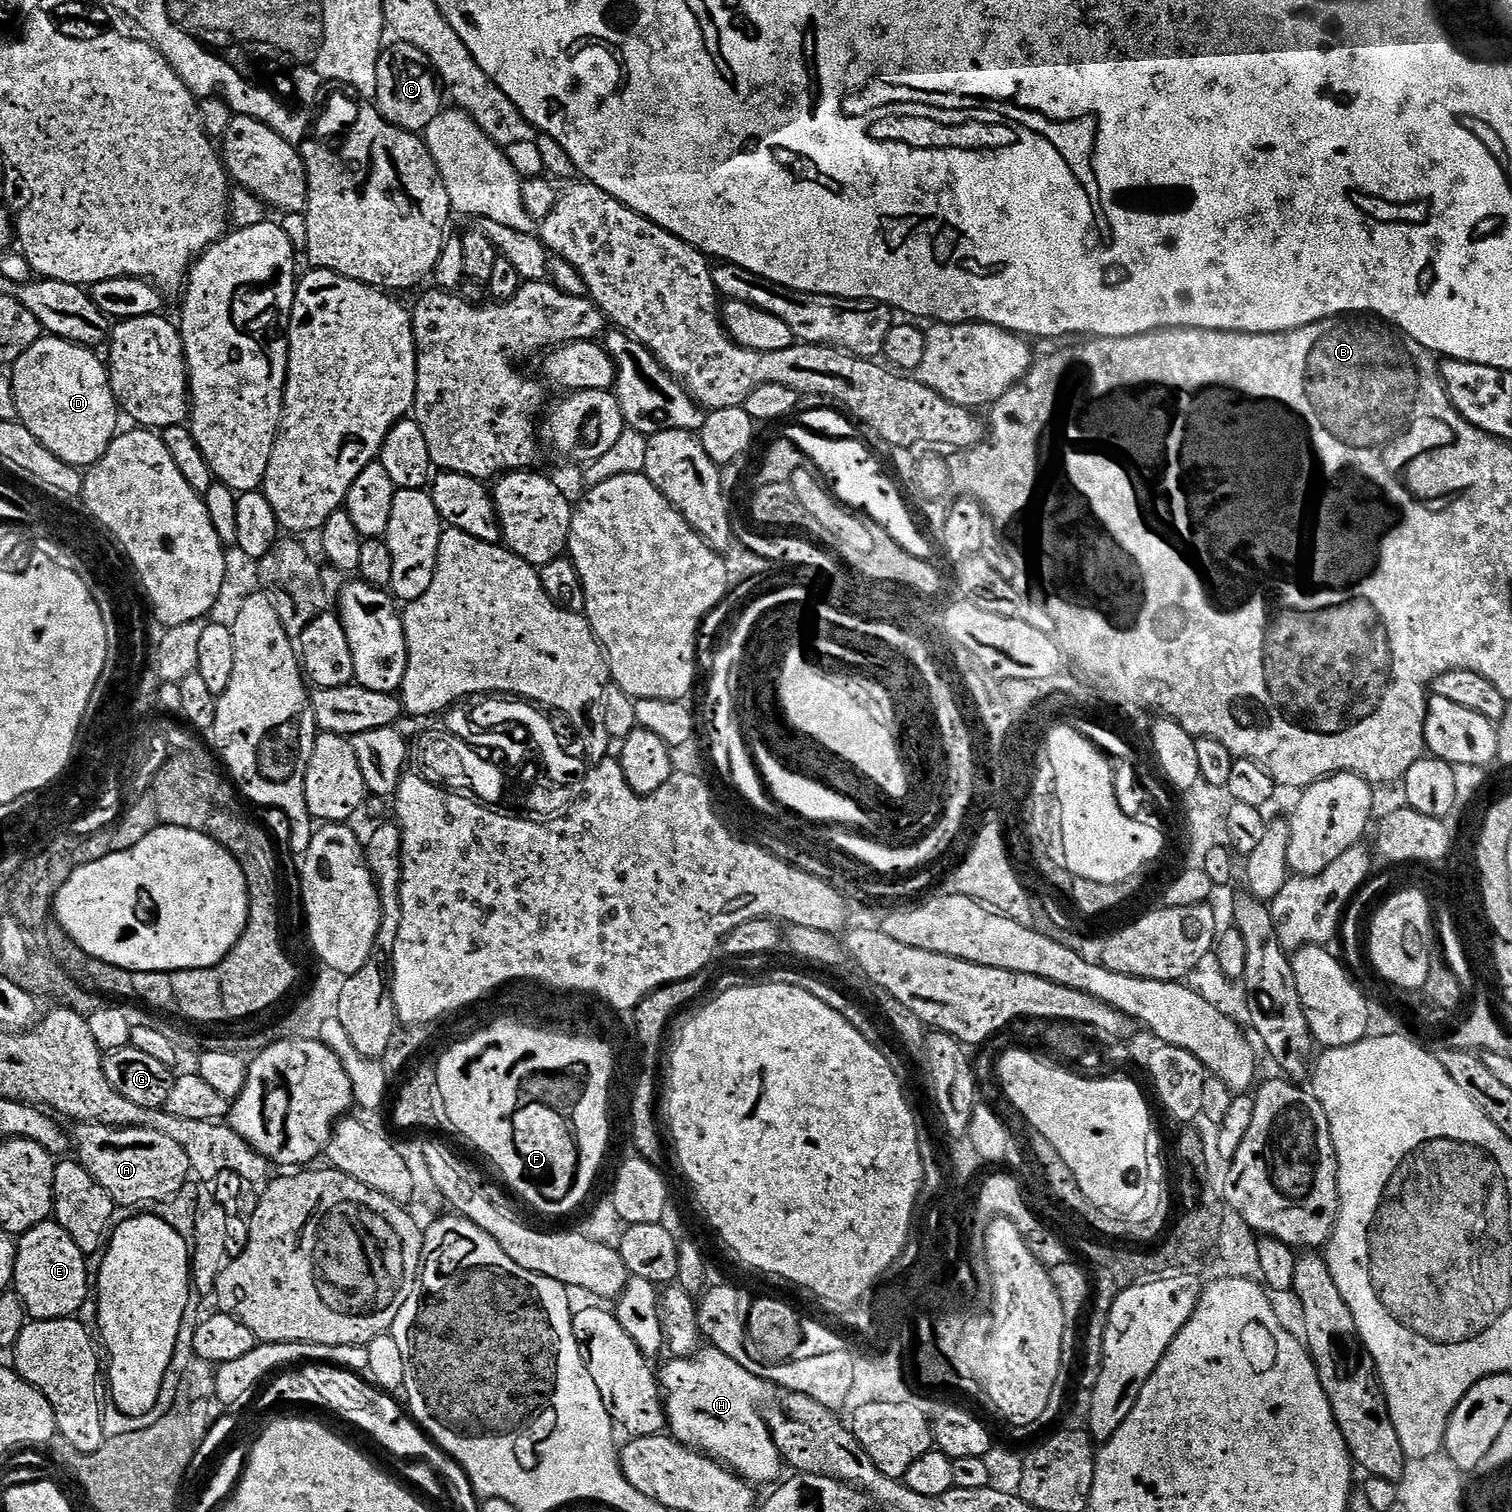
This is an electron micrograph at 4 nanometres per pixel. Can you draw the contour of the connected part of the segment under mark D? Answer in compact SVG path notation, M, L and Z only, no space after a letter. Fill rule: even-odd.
M47 334L41 335L38 346L34 346L34 350L52 350L44 358L52 358L50 362L54 364L66 362L66 356L64 354L54 356L54 350L60 350L60 352L66 350L68 354L66 366L70 372L66 372L66 378L58 376L60 380L56 380L54 376L46 376L44 372L40 378L34 380L34 372L32 372L32 378L26 376L18 384L10 384L10 390L18 390L14 410L22 410L22 414L28 410L42 412L40 416L19 416L19 423L25 424L30 434L34 434L34 438L38 438L38 442L42 442L46 450L62 458L62 462L73 464L75 468L81 470L87 469L97 464L106 454L106 450L116 439L118 429L121 427L119 424L120 420L122 421L122 413L108 381L105 361L101 357L99 360L93 349L86 348L82 344L71 344L69 340ZM26 396L34 400L34 404L28 404L30 408L22 404Z

